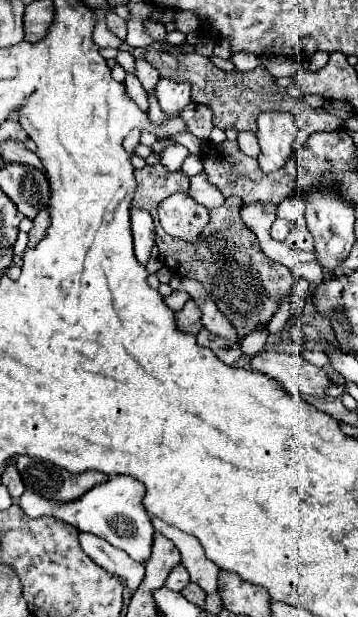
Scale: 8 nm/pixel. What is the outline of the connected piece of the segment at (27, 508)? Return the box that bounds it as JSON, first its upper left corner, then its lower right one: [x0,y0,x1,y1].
[19,475,155,563]

